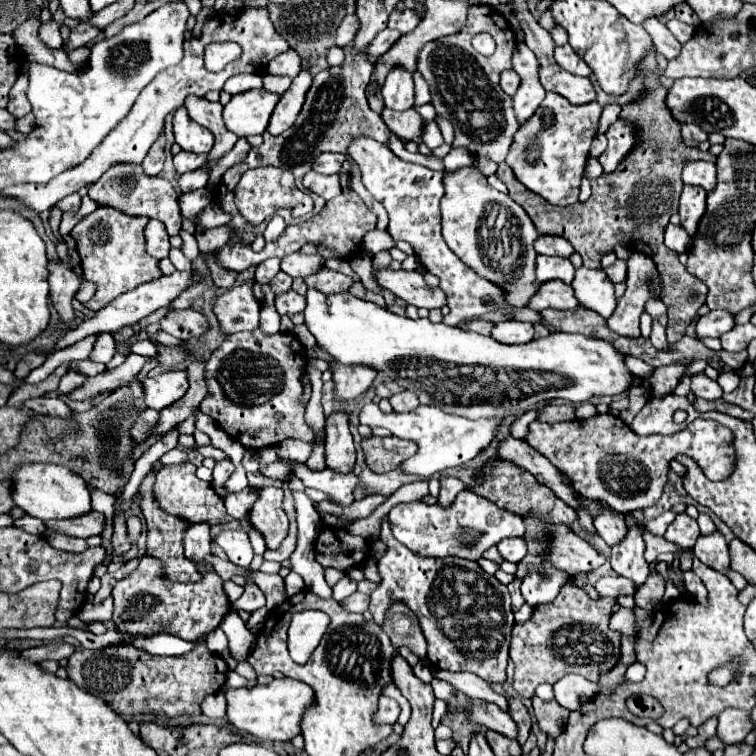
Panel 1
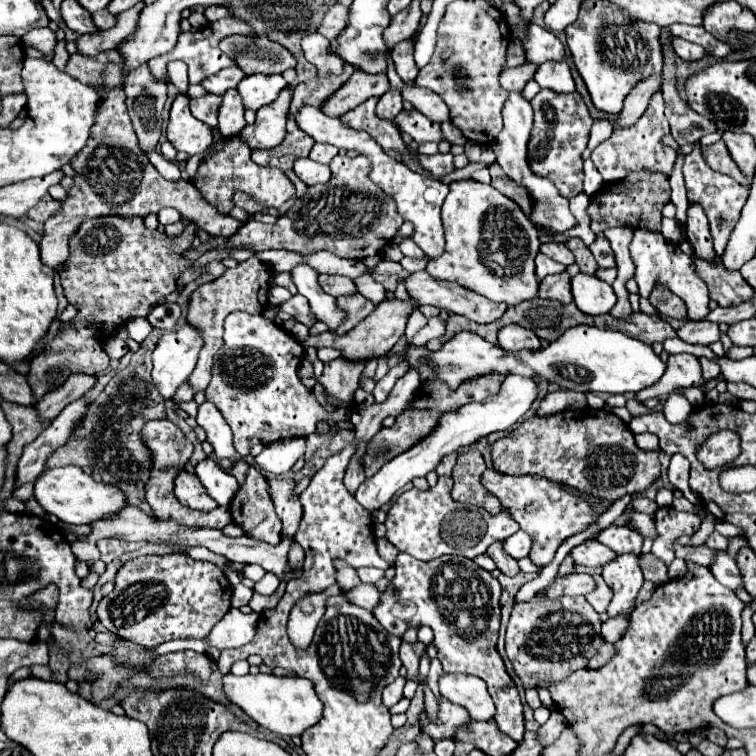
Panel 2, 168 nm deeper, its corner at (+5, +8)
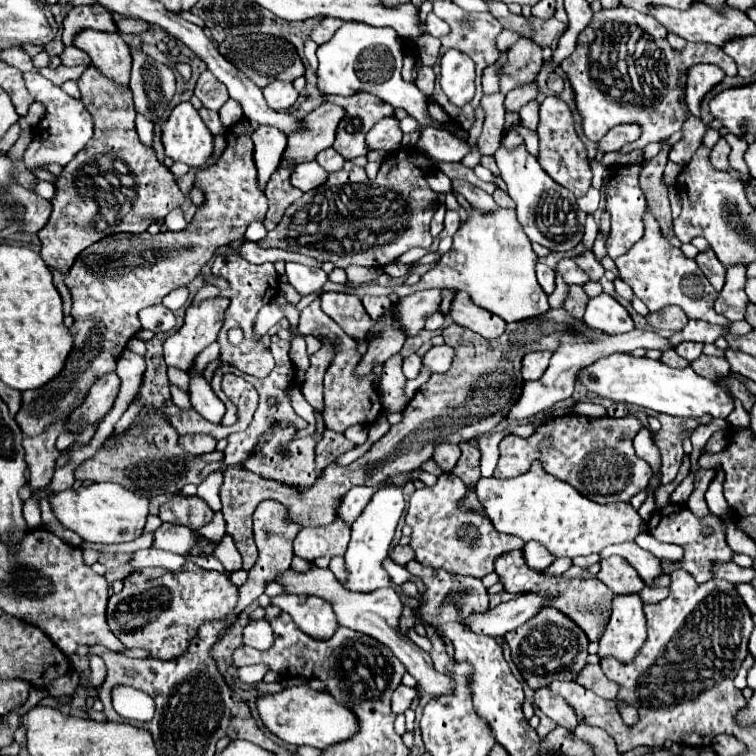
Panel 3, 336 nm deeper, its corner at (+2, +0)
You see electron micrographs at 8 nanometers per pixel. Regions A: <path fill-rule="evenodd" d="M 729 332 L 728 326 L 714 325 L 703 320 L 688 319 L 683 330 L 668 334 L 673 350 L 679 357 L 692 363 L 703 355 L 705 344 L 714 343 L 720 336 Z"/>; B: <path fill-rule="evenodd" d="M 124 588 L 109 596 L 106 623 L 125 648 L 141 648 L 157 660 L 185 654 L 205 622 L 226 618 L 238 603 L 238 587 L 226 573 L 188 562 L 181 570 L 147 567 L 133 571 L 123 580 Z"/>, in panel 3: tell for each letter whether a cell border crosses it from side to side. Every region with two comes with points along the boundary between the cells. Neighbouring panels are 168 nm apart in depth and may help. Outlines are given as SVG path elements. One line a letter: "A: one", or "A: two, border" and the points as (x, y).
A: two, border (704, 345), (700, 341), (684, 340), (673, 347)
B: one

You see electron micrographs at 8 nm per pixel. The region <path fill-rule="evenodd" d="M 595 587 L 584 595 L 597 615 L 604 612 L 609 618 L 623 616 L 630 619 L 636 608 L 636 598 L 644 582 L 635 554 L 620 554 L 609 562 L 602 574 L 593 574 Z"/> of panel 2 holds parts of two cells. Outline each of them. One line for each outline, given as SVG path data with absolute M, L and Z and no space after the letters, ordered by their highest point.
M620 554L602 570L602 578L611 588L612 600L607 607L609 618L623 616L630 619L636 608L636 598L644 582L635 554Z
M593 574L592 578L595 582L595 587L592 589L592 592L584 595L584 598L591 604L595 613L601 615L606 612L607 607L609 607L612 600L612 591L603 580L602 574Z

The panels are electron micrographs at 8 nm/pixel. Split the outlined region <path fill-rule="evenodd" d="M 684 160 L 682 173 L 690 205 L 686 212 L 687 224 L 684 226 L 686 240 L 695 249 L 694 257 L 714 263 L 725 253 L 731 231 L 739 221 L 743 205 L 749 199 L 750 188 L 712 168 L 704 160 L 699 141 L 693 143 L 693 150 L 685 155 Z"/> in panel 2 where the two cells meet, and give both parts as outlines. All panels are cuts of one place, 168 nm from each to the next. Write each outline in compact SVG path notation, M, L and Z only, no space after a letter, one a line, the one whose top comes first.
M698 142L693 143L693 150L685 155L683 162L683 178L685 178L685 188L689 205L699 205L700 209L706 214L709 224L714 249L720 258L725 253L731 231L734 230L743 205L747 203L750 194L750 188L742 186L731 176L716 171L707 161L704 160L702 145Z
M690 205L686 214L687 224L684 226L684 233L686 233L686 240L695 249L694 257L714 263L719 257L714 249L714 241L712 241L706 214L699 205Z

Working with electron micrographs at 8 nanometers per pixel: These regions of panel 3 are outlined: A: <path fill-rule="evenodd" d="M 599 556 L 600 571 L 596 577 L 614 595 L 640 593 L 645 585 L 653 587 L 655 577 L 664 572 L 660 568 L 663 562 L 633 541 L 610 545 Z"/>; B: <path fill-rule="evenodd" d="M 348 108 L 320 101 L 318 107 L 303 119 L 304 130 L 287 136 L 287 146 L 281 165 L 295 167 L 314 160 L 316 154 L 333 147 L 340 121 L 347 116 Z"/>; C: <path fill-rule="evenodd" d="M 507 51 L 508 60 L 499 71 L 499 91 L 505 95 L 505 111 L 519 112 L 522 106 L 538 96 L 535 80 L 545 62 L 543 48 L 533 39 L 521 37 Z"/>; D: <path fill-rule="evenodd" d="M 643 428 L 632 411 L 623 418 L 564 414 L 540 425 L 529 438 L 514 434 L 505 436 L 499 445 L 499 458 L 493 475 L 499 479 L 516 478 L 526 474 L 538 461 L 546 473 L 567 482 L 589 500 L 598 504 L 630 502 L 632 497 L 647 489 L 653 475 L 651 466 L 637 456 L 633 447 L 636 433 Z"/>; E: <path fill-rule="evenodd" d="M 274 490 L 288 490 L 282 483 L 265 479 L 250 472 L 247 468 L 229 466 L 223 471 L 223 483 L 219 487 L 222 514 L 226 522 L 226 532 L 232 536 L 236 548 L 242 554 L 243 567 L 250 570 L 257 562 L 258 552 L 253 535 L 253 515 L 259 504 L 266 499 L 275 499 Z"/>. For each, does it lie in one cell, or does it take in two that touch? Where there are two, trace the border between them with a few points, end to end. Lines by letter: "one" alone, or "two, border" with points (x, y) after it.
A: two, border (600, 559), (614, 554), (621, 556), (635, 570), (645, 584)
B: one
C: two, border (534, 81), (513, 87), (505, 95)
D: one
E: one

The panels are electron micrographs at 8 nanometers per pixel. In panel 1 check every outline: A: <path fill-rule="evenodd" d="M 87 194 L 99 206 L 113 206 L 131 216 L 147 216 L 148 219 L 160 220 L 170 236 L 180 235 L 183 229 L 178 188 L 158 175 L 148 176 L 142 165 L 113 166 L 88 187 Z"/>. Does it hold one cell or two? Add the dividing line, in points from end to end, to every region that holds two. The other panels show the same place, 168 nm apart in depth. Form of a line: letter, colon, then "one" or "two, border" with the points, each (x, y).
A: one

